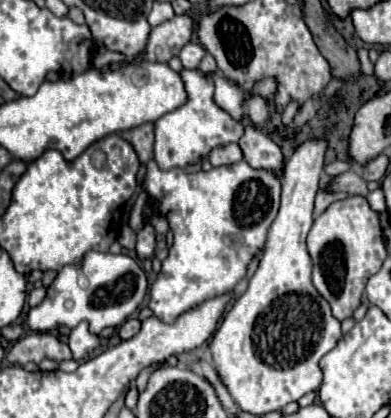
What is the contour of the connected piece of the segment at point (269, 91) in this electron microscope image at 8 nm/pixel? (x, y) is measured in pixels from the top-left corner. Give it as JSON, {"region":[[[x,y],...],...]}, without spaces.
{"region":[[[265,79],[265,81],[257,83],[255,89],[253,89],[253,93],[271,101],[273,99],[273,93],[275,93],[275,79]]]}

